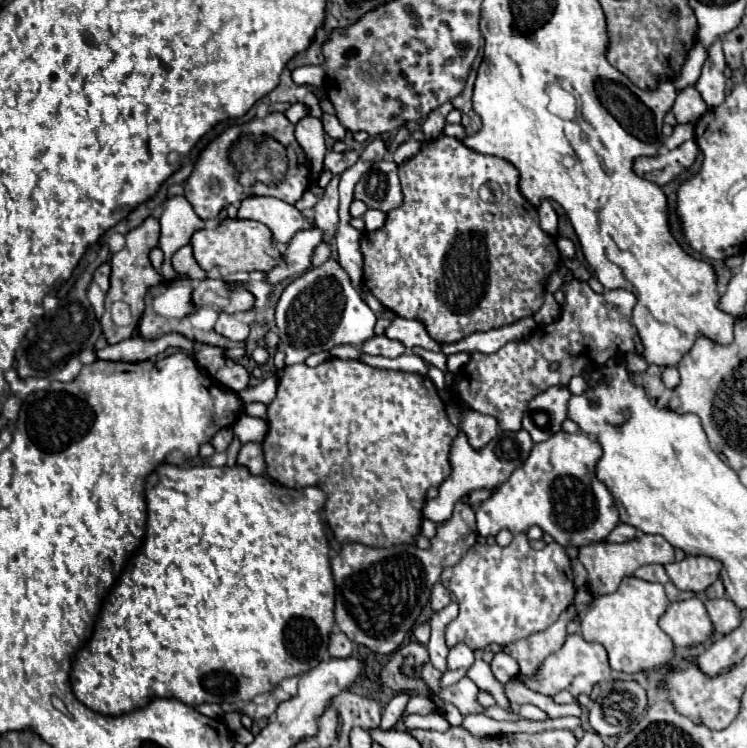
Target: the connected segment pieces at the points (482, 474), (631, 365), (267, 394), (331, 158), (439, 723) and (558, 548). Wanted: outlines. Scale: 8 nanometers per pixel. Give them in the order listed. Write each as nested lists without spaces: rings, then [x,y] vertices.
[[[520,429],[520,431],[500,431],[498,437],[494,441],[490,441],[484,449],[474,451],[468,445],[468,439],[464,437],[464,433],[460,433],[456,437],[456,441],[452,443],[450,450],[450,477],[438,487],[438,499],[430,499],[424,507],[424,517],[430,519],[432,523],[440,525],[444,521],[448,521],[452,517],[454,505],[456,501],[460,501],[464,495],[468,495],[474,489],[494,489],[498,485],[502,485],[520,465],[524,465],[524,461],[528,459],[530,451],[534,447],[534,441],[530,437],[528,431]]]
[[[628,353],[624,357],[624,365],[630,373],[646,373],[646,369],[648,369],[648,363],[642,357],[638,357],[636,353]]]
[[[272,375],[272,377],[264,379],[260,385],[248,387],[248,389],[240,391],[238,397],[240,397],[244,403],[248,403],[248,401],[260,401],[260,403],[264,403],[264,405],[270,405],[272,399],[276,397],[276,377]]]
[[[330,151],[326,155],[326,163],[324,163],[324,171],[330,171],[332,175],[342,175],[350,165],[354,165],[358,159],[356,151],[346,151],[346,153],[336,153]]]
[[[432,713],[432,715],[408,715],[404,719],[404,727],[410,731],[410,729],[432,729],[432,731],[446,731],[450,725],[448,721],[438,715],[438,713]]]
[[[526,533],[514,535],[508,547],[500,545],[480,545],[476,543],[454,567],[442,571],[440,583],[454,595],[460,605],[458,617],[446,629],[446,645],[454,647],[458,643],[468,645],[472,651],[482,651],[490,643],[508,645],[518,639],[524,639],[532,633],[548,629],[556,617],[568,607],[568,601],[574,599],[572,593],[572,567],[570,559],[562,545],[550,543],[542,551],[534,551]]]

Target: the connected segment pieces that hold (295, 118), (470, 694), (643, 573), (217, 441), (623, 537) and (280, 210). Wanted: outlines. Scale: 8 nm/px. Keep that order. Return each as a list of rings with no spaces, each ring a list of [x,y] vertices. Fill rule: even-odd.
[[[295,103],[294,105],[290,106],[287,111],[285,111],[286,117],[293,124],[297,124],[298,121],[308,115],[308,113],[308,107],[302,103]]]
[[[462,677],[458,683],[450,685],[450,687],[442,687],[440,689],[440,699],[444,703],[452,703],[462,715],[470,715],[470,713],[482,713],[482,705],[478,703],[478,687],[474,685],[474,681],[470,681],[468,677]]]
[[[644,565],[644,567],[636,569],[634,577],[644,579],[644,581],[652,581],[652,583],[660,583],[660,585],[664,585],[664,583],[670,581],[670,577],[666,575],[666,571],[664,571],[662,565]]]
[[[230,427],[220,429],[220,431],[216,433],[216,437],[212,439],[214,449],[216,449],[216,451],[226,451],[226,449],[228,449],[228,445],[230,445],[230,441],[232,441],[232,437],[234,437],[234,433],[232,433],[232,429],[230,429]]]
[[[620,523],[610,531],[610,535],[602,543],[624,543],[624,541],[630,541],[632,537],[636,537],[636,529],[632,529],[630,525]]]
[[[248,197],[238,207],[240,219],[260,221],[264,223],[276,243],[288,243],[298,231],[304,229],[304,217],[286,201],[274,199],[274,197]]]

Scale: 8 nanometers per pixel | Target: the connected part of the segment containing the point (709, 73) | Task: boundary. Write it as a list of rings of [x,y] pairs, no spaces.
[[[716,41],[710,49],[708,49],[710,57],[702,67],[702,75],[696,81],[694,89],[700,93],[700,97],[704,99],[704,103],[714,109],[724,101],[724,91],[726,91],[726,77],[724,77],[724,69],[726,69],[726,61],[724,61],[724,53],[722,53],[722,45],[720,41]]]

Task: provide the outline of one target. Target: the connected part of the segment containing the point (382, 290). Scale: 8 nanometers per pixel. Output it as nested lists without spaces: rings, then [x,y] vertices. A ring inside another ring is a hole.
[[[440,135],[420,147],[420,151],[398,167],[404,203],[386,215],[382,229],[360,239],[364,257],[364,283],[370,293],[392,313],[422,321],[428,335],[444,345],[456,343],[476,331],[490,331],[534,315],[544,303],[548,277],[560,265],[556,241],[548,237],[536,221],[536,209],[520,193],[518,169],[492,155],[468,149],[456,137]],[[486,181],[500,183],[500,201],[486,203],[478,191]]]

